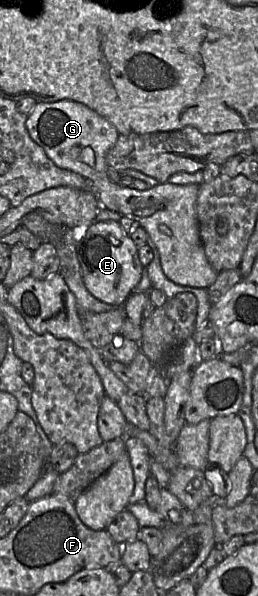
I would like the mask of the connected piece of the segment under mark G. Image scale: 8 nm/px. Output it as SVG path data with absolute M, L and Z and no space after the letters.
M69 99L48 103L39 102L27 116L26 128L31 139L43 148L47 157L56 166L78 173L89 181L90 189L95 192L100 207L119 213L122 217L130 218L148 233L158 250L162 270L168 279L181 286L205 289L216 281L219 273L207 260L199 233L196 201L200 185L175 185L166 182L140 191L112 182L107 175L106 155L120 134L112 123L80 102Z

